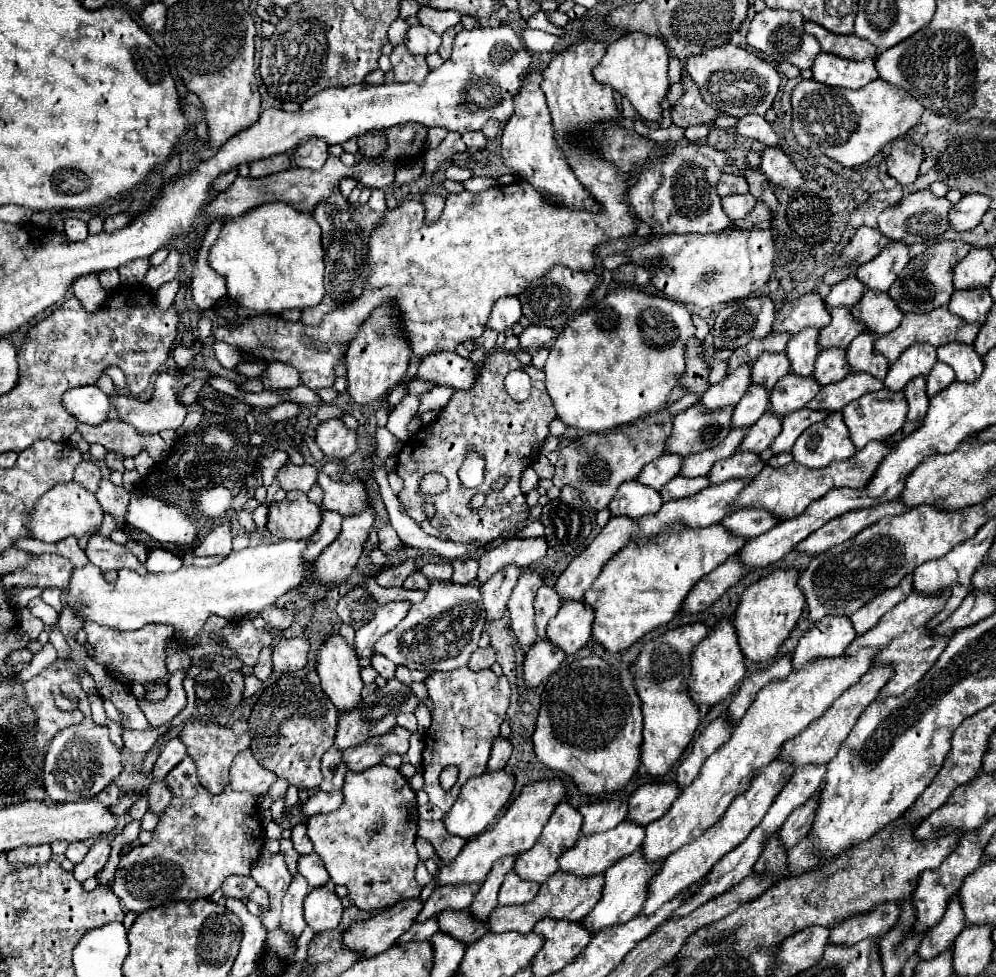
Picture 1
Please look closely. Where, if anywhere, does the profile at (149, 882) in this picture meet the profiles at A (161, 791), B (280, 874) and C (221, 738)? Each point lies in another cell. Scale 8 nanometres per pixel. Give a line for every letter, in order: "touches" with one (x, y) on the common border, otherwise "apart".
A: touches (171, 798)
B: touches (252, 866)
C: touches (229, 773)

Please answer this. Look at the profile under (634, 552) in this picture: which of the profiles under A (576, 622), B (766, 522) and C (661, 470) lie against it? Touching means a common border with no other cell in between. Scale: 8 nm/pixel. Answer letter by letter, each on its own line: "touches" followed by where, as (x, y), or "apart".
A: touches (593, 617)
B: touches (731, 534)
C: apart

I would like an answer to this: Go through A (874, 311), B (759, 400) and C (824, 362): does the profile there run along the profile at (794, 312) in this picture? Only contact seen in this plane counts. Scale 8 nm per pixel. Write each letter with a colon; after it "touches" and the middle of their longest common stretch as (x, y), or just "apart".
A: apart
B: apart
C: apart

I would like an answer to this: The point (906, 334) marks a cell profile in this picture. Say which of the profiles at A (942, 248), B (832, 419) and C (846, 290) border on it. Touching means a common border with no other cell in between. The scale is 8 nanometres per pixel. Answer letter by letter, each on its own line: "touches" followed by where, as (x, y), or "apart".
A: touches (927, 312)
B: apart
C: apart

